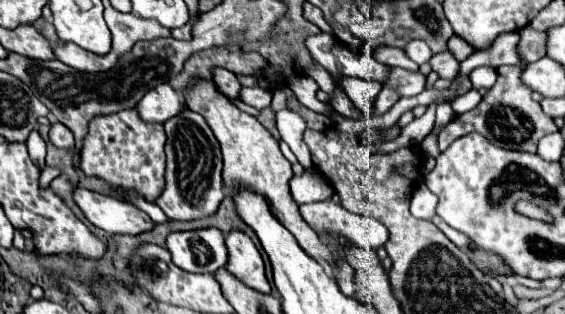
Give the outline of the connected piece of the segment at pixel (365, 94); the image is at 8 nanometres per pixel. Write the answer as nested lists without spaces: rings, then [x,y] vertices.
[[[341,78],[341,86],[343,86],[345,94],[349,96],[349,100],[353,102],[353,106],[363,112],[365,120],[371,120],[375,100],[383,86],[377,82],[361,80],[361,78]]]

